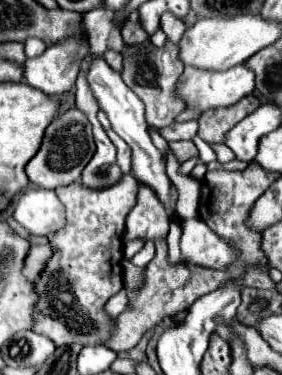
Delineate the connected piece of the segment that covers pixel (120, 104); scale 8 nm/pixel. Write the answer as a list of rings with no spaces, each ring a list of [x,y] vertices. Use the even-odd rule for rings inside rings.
[[[93,58],[89,72],[87,72],[87,84],[99,104],[99,108],[107,114],[111,128],[131,146],[133,150],[133,174],[139,182],[151,186],[159,200],[165,204],[165,208],[175,208],[177,204],[177,190],[171,188],[171,182],[165,174],[165,164],[161,160],[161,152],[153,146],[151,136],[147,132],[147,122],[145,122],[145,106],[143,102],[135,96],[135,92],[121,80],[121,74],[113,70],[103,58]]]

